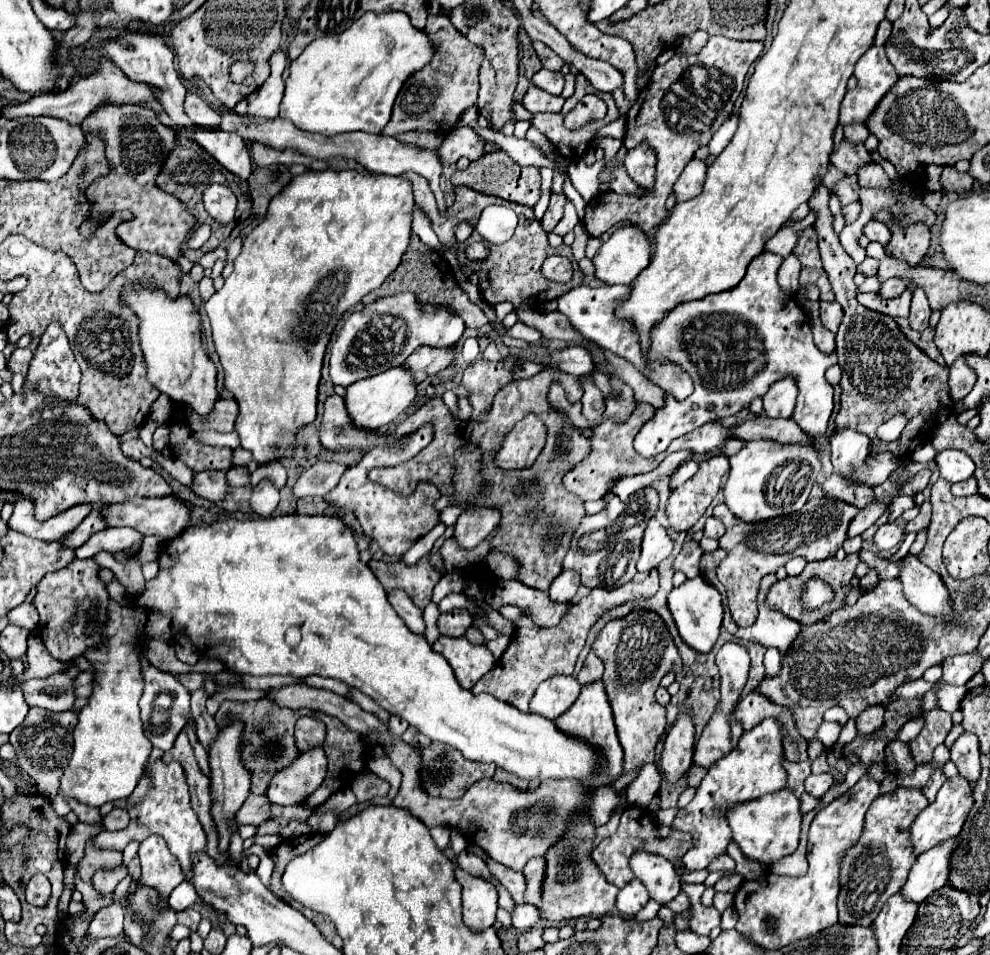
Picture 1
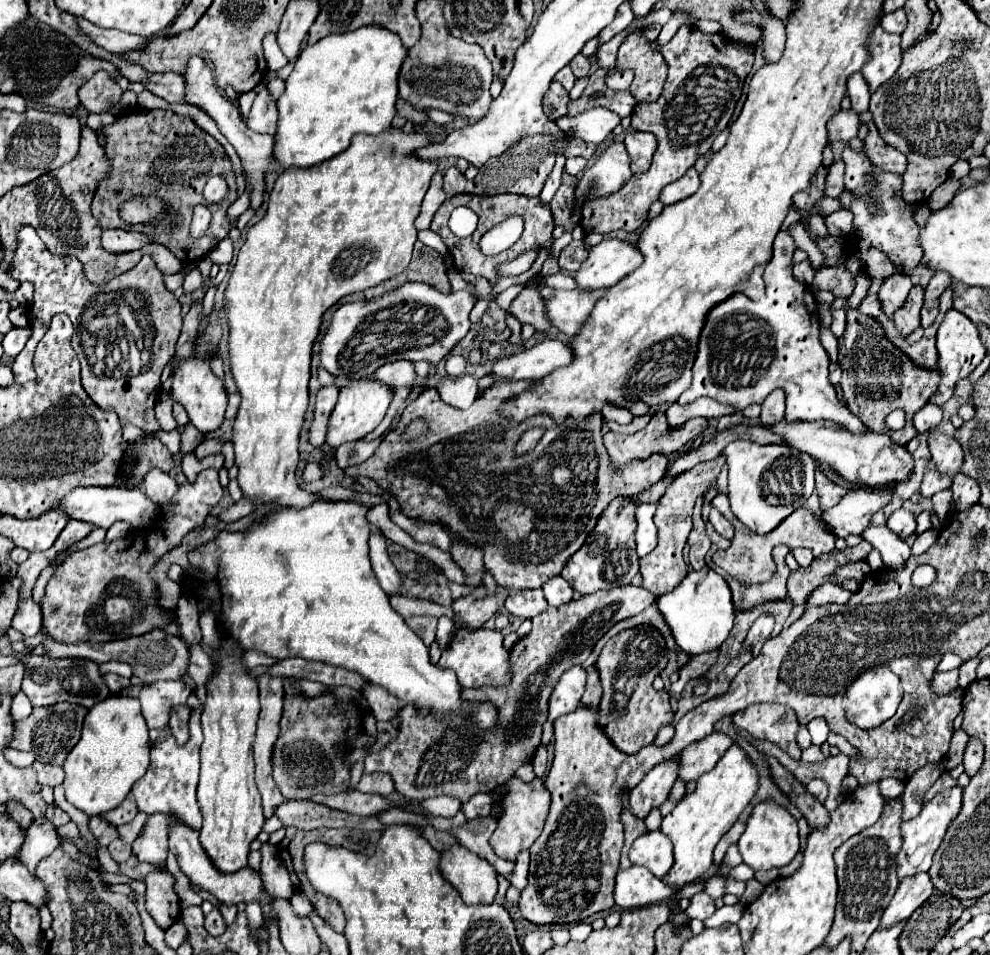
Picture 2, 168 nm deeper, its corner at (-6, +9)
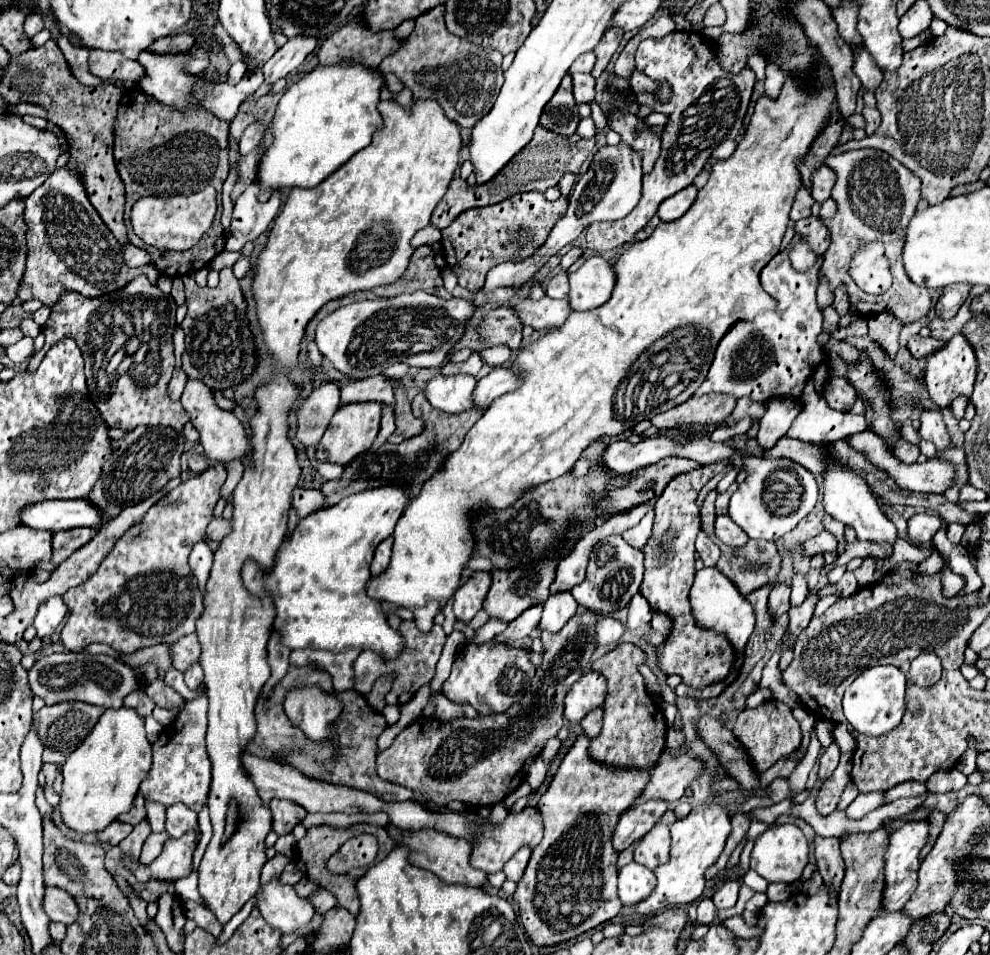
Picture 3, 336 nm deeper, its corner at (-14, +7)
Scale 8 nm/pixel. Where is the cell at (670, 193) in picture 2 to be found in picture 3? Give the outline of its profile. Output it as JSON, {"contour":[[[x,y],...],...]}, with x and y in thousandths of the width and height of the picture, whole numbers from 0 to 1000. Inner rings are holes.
{"contour":[[[696,194],[692,196],[690,200],[674,206],[668,215],[666,215],[666,221],[664,225],[668,227],[668,231],[682,231],[686,229],[688,225],[692,225],[692,221],[700,215],[702,206],[704,206],[704,196],[702,194]]]}

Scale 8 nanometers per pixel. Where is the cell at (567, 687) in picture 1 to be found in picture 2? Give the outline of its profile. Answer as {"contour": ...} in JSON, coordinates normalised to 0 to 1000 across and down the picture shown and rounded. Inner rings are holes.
{"contour":[[[577,698],[573,707],[565,711],[555,734],[555,755],[579,747],[585,740],[587,728],[591,724],[591,711],[593,711],[593,703],[589,698]]]}

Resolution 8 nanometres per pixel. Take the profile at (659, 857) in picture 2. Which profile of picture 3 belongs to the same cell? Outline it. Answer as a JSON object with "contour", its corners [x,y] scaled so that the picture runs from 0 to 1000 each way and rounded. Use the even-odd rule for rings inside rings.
{"contour":[[[664,862],[641,887],[641,902],[656,910],[662,910],[676,902],[676,889],[678,889],[676,866]]]}

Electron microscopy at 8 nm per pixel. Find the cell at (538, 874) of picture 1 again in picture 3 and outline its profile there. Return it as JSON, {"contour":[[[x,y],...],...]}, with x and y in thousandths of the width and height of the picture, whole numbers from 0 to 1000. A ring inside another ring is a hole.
{"contour":[[[534,887],[524,889],[524,891],[516,897],[516,902],[512,902],[512,906],[508,908],[508,914],[512,916],[512,920],[516,920],[516,923],[522,925],[522,923],[528,918],[528,914],[530,914],[530,908],[532,908],[532,904],[534,904],[534,897],[536,897],[536,889],[534,889]]]}

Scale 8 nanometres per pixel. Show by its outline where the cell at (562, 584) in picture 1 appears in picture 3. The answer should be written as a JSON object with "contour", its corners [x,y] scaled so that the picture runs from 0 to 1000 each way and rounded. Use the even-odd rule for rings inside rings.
{"contour":[[[577,619],[559,621],[551,629],[551,638],[548,638],[548,646],[546,646],[544,657],[557,659],[561,663],[583,642],[583,638],[585,638],[585,634],[583,634],[581,625],[577,623]]]}

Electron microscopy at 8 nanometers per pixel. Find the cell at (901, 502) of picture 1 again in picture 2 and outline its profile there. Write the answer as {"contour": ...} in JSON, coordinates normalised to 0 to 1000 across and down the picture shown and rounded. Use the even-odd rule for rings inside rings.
{"contour":[[[938,483],[938,485],[934,487],[934,499],[932,499],[932,506],[930,506],[930,518],[932,518],[932,520],[940,520],[940,518],[944,518],[946,514],[961,512],[961,506],[963,506],[963,499],[951,497],[948,491],[944,489],[944,485]]]}

